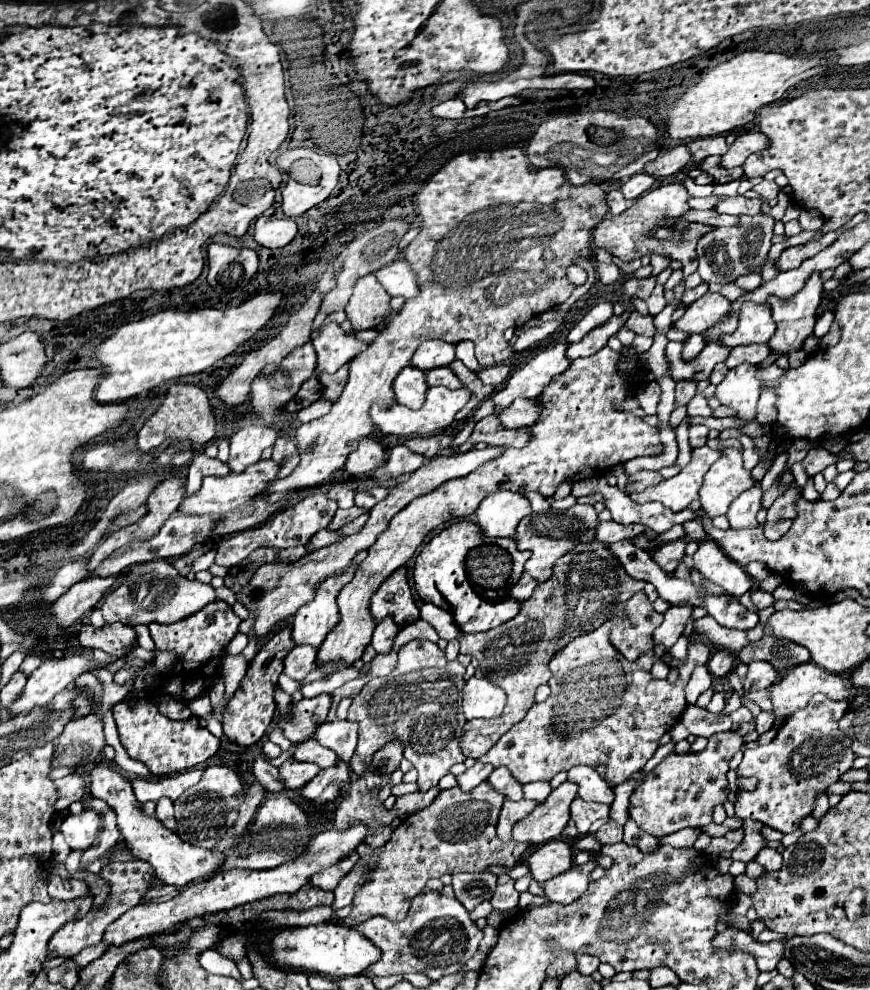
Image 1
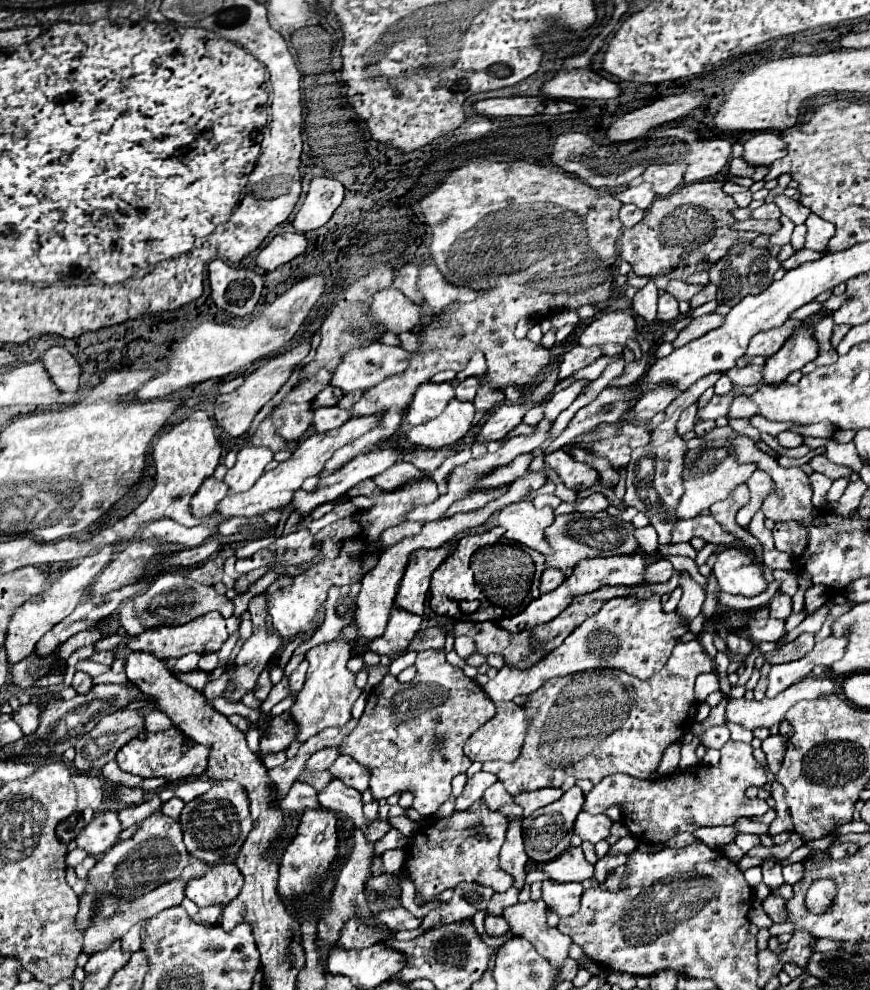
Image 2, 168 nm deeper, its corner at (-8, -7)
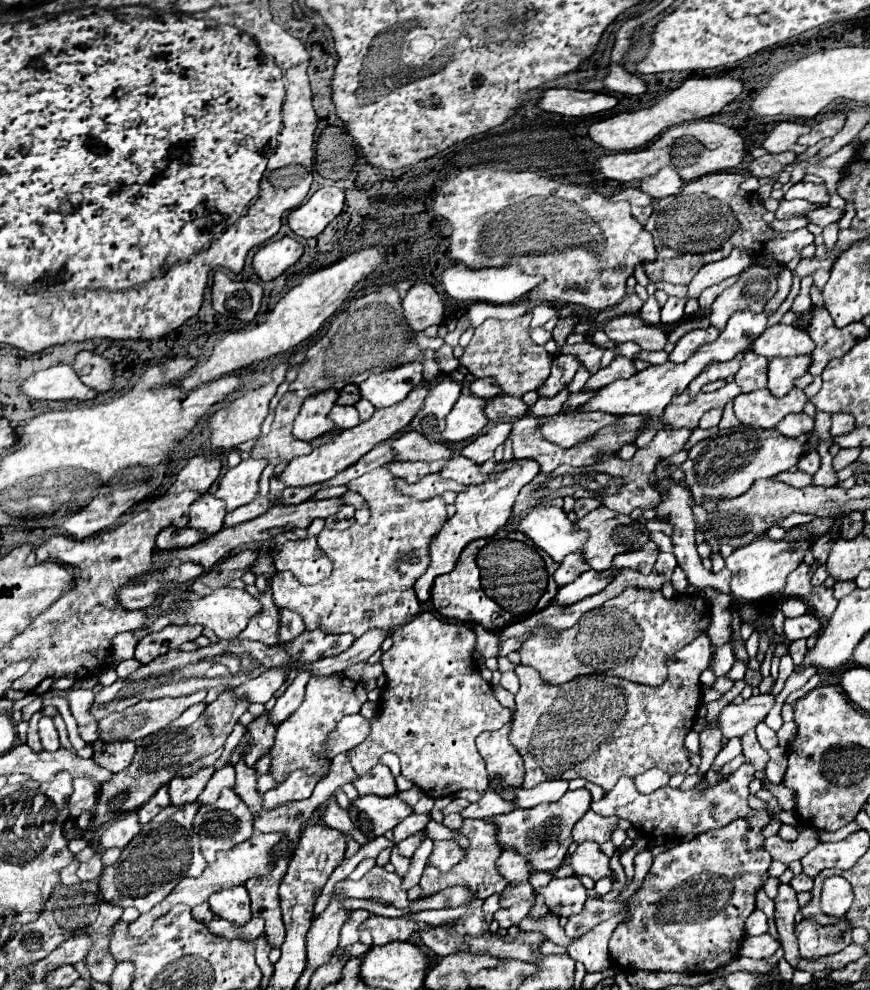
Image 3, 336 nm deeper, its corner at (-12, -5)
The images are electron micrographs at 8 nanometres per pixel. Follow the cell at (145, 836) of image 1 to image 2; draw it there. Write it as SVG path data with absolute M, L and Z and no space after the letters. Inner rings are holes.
M217 862L207 874L191 880L185 888L185 896L199 908L213 904L229 904L241 890L243 876L233 862Z

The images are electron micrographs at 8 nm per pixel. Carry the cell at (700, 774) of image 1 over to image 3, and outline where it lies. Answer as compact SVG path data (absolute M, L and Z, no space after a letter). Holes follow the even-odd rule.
M745 762L735 774L731 774L727 780L719 782L713 788L707 788L705 792L695 790L681 792L679 788L663 786L651 794L637 792L633 778L621 778L611 792L607 792L599 802L591 804L591 810L595 810L601 816L625 818L635 828L639 828L641 834L657 832L657 836L677 836L677 838L685 834L703 834L709 830L723 828L737 818L745 818L751 812L747 804L749 798L747 784L753 780L753 774L755 774L753 766Z

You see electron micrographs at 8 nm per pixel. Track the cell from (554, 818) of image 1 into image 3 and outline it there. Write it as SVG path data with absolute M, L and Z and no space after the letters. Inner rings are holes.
M569 790L555 802L543 802L533 808L515 808L503 816L493 816L487 822L495 824L497 828L497 840L503 850L515 848L535 870L541 872L555 872L567 856L567 848L573 842L571 828L575 822L589 810L591 806L591 794L589 790Z

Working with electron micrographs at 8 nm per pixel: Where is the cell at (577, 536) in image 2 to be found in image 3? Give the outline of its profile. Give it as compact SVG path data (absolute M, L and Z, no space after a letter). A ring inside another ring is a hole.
M599 506L597 510L589 512L585 518L577 520L575 522L575 528L581 528L581 530L587 530L591 532L585 548L583 548L583 554L585 554L585 560L587 564L593 568L593 570L609 570L611 568L611 562L617 554L621 552L627 552L627 550L637 550L641 548L645 542L649 542L649 532L645 528L643 522L635 522L631 520L629 516L621 514L621 512L615 512L615 510L609 510L605 506Z

